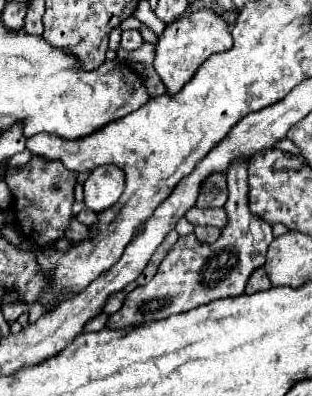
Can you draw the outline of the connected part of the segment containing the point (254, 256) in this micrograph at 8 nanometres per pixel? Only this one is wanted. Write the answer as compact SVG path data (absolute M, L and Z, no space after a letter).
M237 161L237 165L229 165L225 171L229 185L229 199L225 203L225 211L229 221L215 243L193 241L193 233L179 237L171 247L167 257L161 261L155 277L145 285L133 289L123 307L109 315L109 329L125 329L131 325L143 325L159 319L167 319L169 315L183 313L205 305L215 299L241 295L245 291L245 283L253 269L265 263L265 253L269 243L273 241L271 225L255 217L247 207L247 161Z

